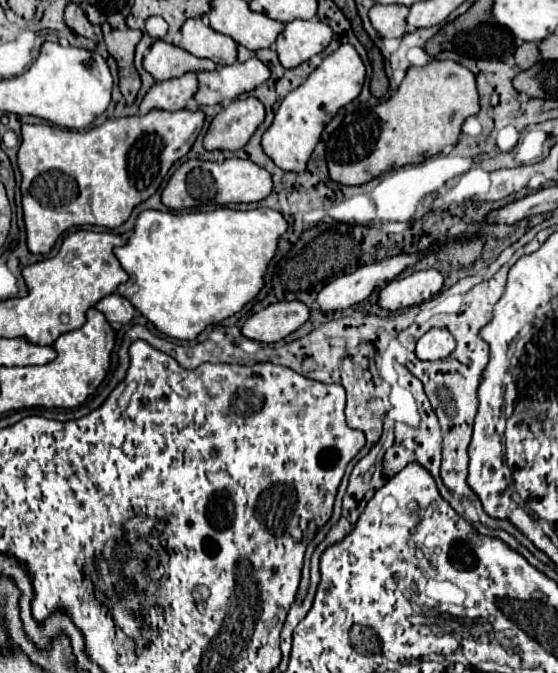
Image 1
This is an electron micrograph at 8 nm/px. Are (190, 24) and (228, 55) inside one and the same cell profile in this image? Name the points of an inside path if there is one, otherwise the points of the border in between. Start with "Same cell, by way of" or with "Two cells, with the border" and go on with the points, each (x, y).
Same cell, by way of (206, 43)

